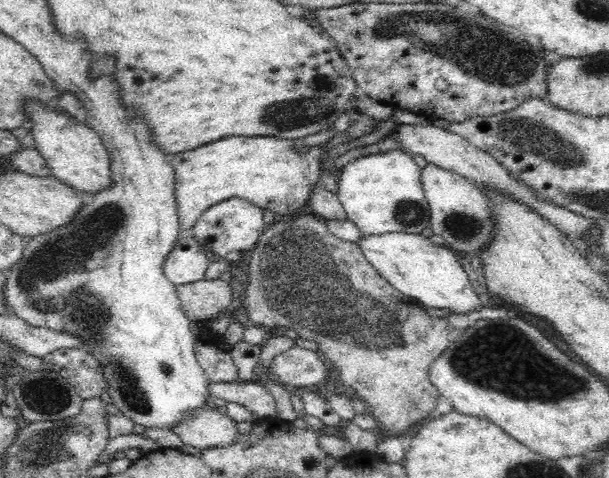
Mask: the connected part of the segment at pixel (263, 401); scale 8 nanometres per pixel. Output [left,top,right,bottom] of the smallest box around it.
[209,380,277,418]

